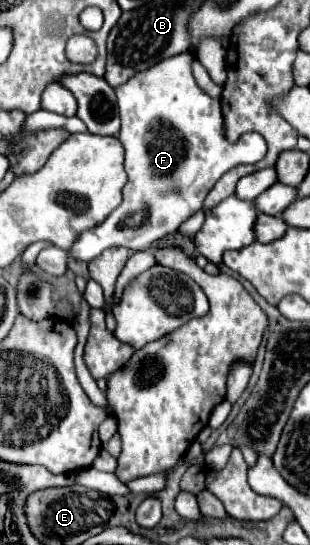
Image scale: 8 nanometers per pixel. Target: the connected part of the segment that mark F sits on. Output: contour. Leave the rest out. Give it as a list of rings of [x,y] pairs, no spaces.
[[[184,52],[184,54],[178,54],[178,56],[166,58],[164,62],[158,62],[156,66],[152,66],[152,68],[140,72],[140,74],[134,74],[126,84],[122,84],[122,86],[116,88],[118,106],[120,106],[120,120],[122,120],[118,140],[122,142],[122,146],[124,146],[124,150],[126,150],[126,174],[128,174],[128,182],[126,182],[126,186],[124,186],[124,190],[122,190],[124,200],[122,200],[122,204],[120,204],[100,226],[92,228],[92,230],[86,230],[84,234],[80,234],[80,238],[76,238],[76,242],[74,242],[72,248],[68,250],[72,258],[76,258],[76,260],[80,260],[80,262],[90,262],[90,260],[94,260],[96,256],[100,256],[104,250],[114,248],[114,246],[124,246],[124,248],[128,248],[128,250],[132,250],[132,252],[134,252],[134,250],[146,250],[152,242],[156,242],[156,240],[176,231],[182,222],[186,222],[186,218],[190,218],[192,214],[196,214],[196,210],[202,210],[206,194],[212,190],[212,186],[216,184],[216,180],[218,180],[224,172],[228,172],[228,170],[230,170],[232,166],[236,166],[236,164],[252,164],[252,162],[258,162],[258,160],[266,154],[266,142],[264,142],[258,134],[246,134],[246,136],[242,136],[236,144],[230,144],[230,142],[222,136],[220,100],[212,100],[206,92],[200,90],[200,86],[196,84],[194,76],[192,76],[192,68],[190,68],[192,60],[194,60],[194,54],[192,54],[192,52]]]

